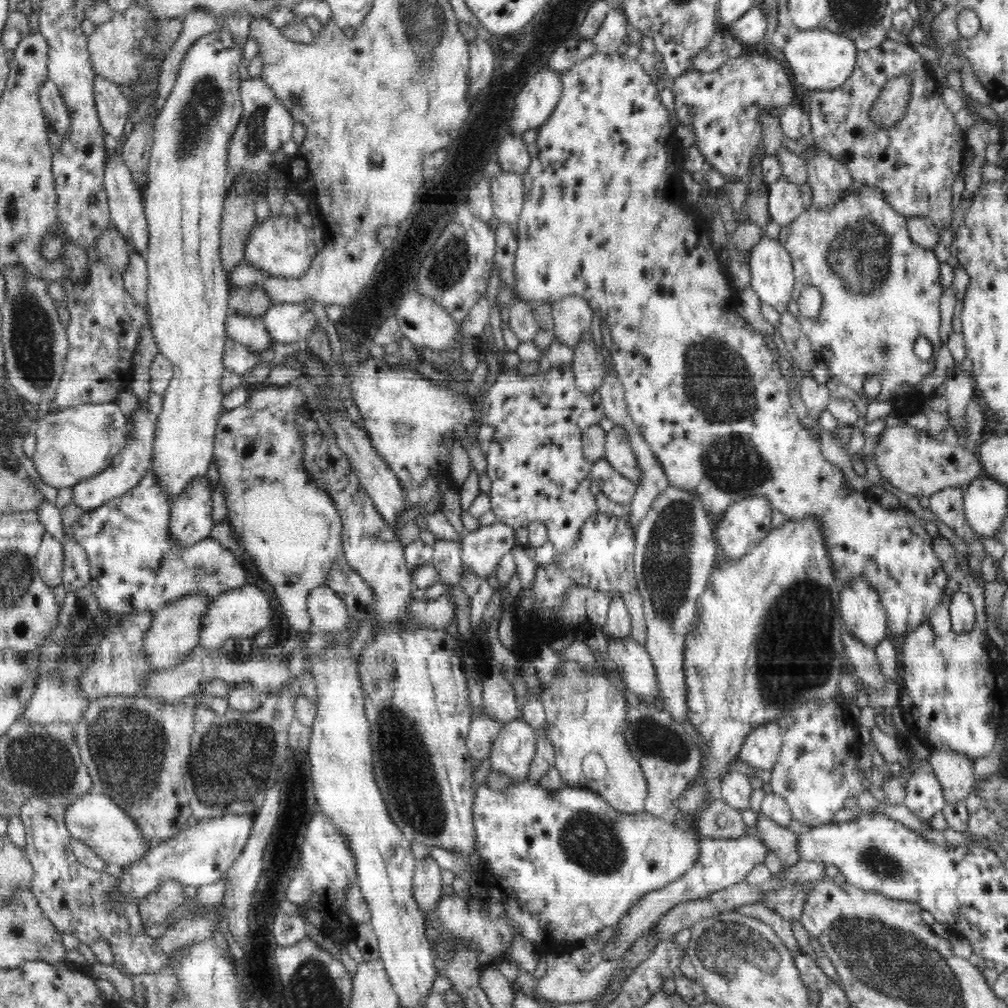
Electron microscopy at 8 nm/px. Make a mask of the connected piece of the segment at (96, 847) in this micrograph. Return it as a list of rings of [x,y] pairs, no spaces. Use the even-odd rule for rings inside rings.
[[[88,791],[76,797],[63,811],[65,825],[70,836],[85,842],[103,862],[115,871],[128,868],[142,860],[150,842],[139,830],[131,816],[128,816],[108,795]]]

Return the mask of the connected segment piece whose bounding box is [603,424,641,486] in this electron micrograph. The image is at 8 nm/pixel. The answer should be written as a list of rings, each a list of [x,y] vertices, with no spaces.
[[[614,425],[605,436],[605,453],[603,456],[620,474],[637,482],[641,477],[637,460],[630,446],[626,431],[618,425]]]

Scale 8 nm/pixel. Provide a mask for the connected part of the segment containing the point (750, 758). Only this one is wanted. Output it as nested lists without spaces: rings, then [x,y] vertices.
[[[777,722],[758,726],[746,735],[739,752],[741,762],[754,768],[770,770],[776,764],[782,746],[781,729]]]

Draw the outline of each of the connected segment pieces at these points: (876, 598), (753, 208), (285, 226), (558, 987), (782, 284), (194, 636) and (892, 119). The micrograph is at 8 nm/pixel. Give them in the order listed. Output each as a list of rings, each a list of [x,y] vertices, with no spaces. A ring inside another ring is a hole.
[[[854,578],[844,584],[839,596],[841,618],[844,620],[846,630],[866,646],[876,648],[889,637],[889,615],[881,604],[879,593],[868,583],[866,578]]]
[[[746,49],[740,56],[730,57],[714,72],[683,72],[682,75],[674,79],[671,89],[674,94],[679,125],[684,125],[684,127],[687,125],[692,126],[694,136],[696,137],[694,148],[703,154],[705,162],[724,177],[736,176],[740,180],[746,174],[752,173],[748,182],[748,194],[742,209],[745,207],[750,223],[756,223],[764,230],[766,224],[771,221],[770,213],[768,212],[769,188],[764,183],[764,179],[762,179],[761,166],[756,166],[754,170],[751,168],[752,160],[754,160],[754,156],[757,154],[756,152],[764,152],[765,149],[760,112],[776,115],[779,108],[792,105],[795,93],[799,89],[794,89],[791,84],[792,80],[788,76],[788,70],[776,58],[772,58],[769,54],[762,51],[752,54],[752,52]],[[692,108],[696,109],[694,114],[690,114]]]
[[[272,214],[254,225],[244,249],[244,261],[269,275],[300,278],[310,268],[316,253],[324,248],[325,236],[322,226],[306,227],[292,216]]]
[[[567,953],[545,954],[546,973],[536,982],[534,998],[544,997],[550,1002],[581,1003],[582,1001],[594,1000],[608,985],[615,972],[619,969],[618,960],[603,960],[594,966],[590,972],[582,972],[572,961]]]
[[[762,238],[751,250],[749,269],[751,287],[758,294],[761,302],[773,306],[779,313],[788,311],[788,303],[792,298],[795,276],[793,273],[792,257],[782,247],[778,239]]]
[[[188,595],[153,612],[154,620],[144,634],[144,651],[147,663],[153,672],[166,671],[182,662],[200,644],[200,627],[204,616],[212,604],[212,599],[204,595]]]
[[[900,74],[888,80],[882,88],[879,100],[873,105],[873,120],[881,128],[892,128],[904,120],[910,102],[911,74]]]

